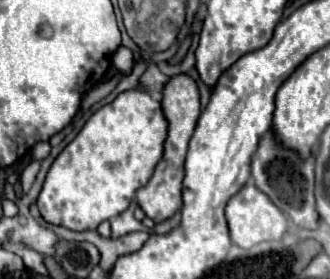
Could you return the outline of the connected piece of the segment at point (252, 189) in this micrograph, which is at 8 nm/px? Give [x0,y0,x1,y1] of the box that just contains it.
[226,184,290,250]

